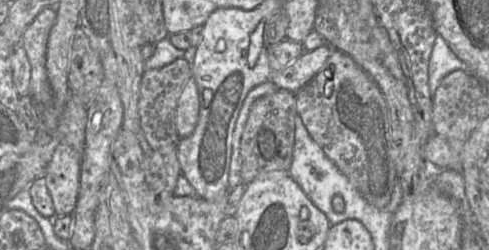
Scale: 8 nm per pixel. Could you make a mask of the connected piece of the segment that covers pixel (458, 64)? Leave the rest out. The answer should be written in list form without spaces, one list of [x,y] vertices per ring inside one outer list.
[[[437,35],[428,66],[428,85],[431,97],[436,92],[442,79],[455,70],[472,74],[469,66],[452,52],[444,38]]]

